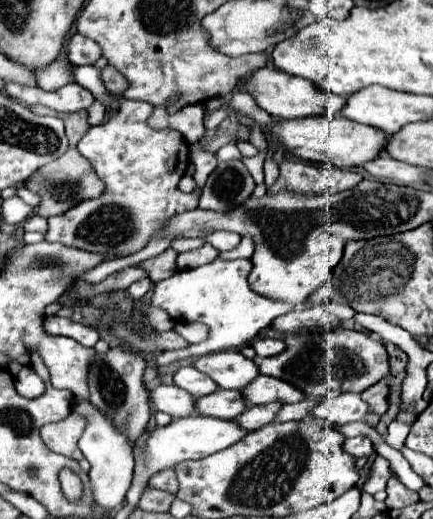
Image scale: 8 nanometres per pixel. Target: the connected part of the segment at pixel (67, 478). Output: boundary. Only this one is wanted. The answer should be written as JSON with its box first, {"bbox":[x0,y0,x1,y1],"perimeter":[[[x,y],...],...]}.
{"bbox":[60,470,83,502],"perimeter":[[[62,470],[60,472],[60,484],[62,484],[62,492],[70,502],[77,502],[83,493],[83,485],[78,476],[74,472]]]}

